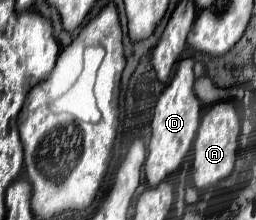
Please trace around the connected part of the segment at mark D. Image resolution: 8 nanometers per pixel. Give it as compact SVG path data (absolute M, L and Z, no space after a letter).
M181 60L177 66L177 72L173 76L173 80L169 82L169 86L163 90L163 94L159 96L157 104L155 104L155 112L153 112L153 122L151 122L151 142L149 142L149 152L147 152L147 160L145 160L145 176L149 186L157 186L159 182L165 180L165 176L173 174L183 158L187 156L187 152L191 150L191 144L197 136L197 128L199 128L199 120L201 120L201 102L193 92L193 60Z

